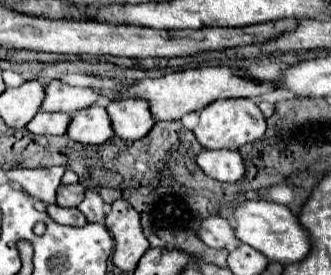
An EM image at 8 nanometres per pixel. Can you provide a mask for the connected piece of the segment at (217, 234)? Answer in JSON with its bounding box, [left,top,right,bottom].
[196,216,240,248]

